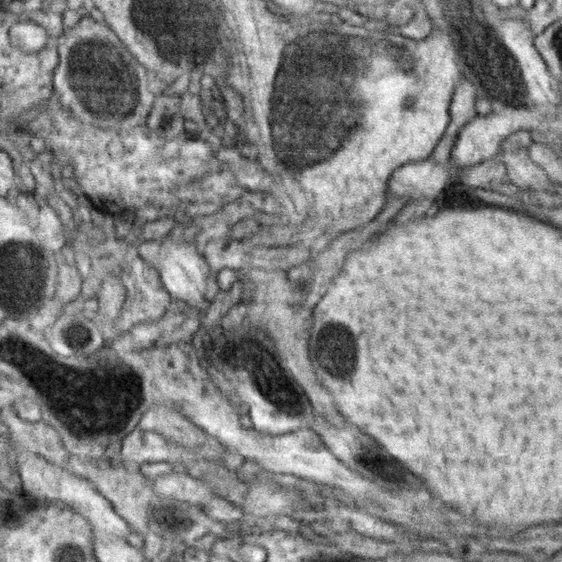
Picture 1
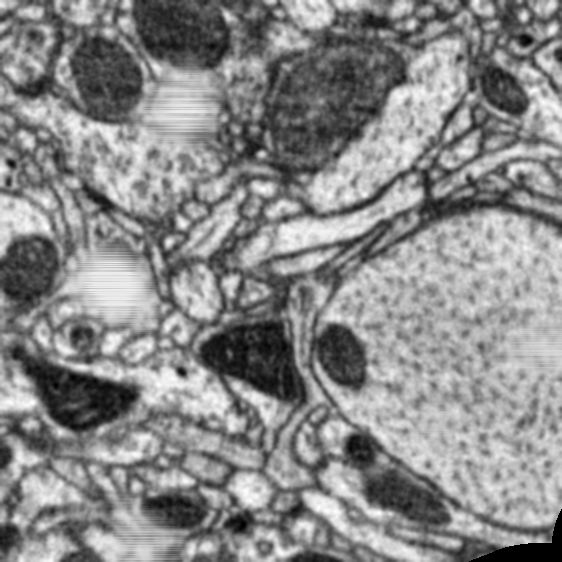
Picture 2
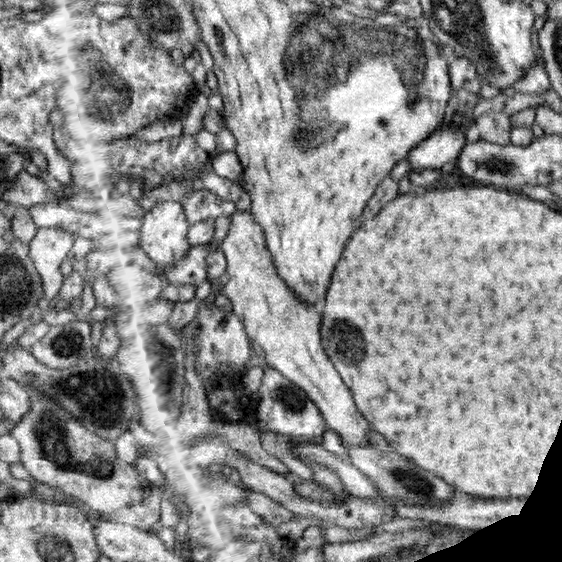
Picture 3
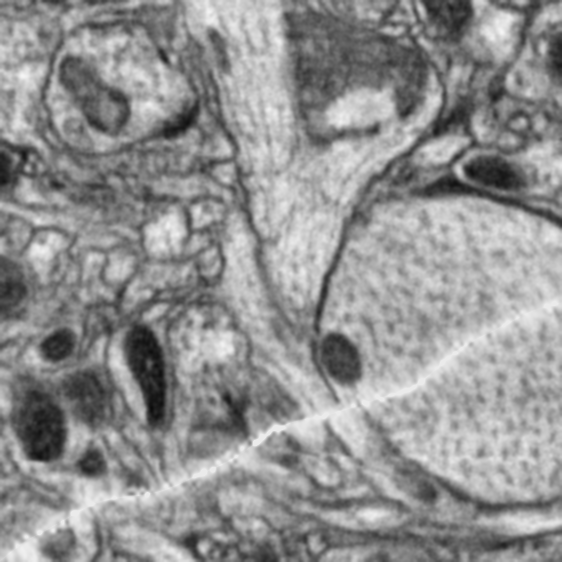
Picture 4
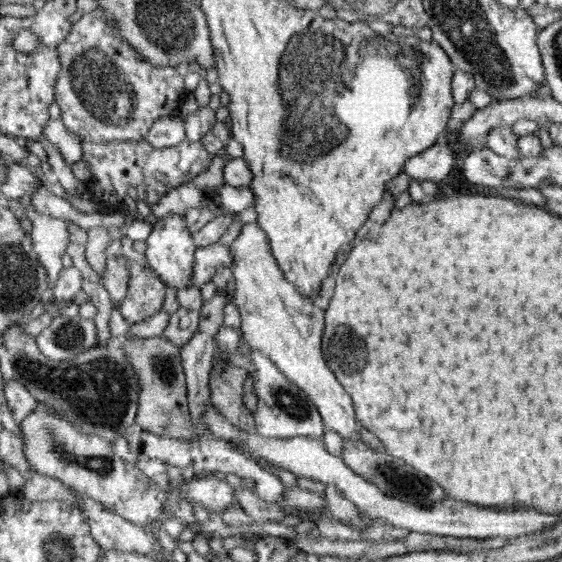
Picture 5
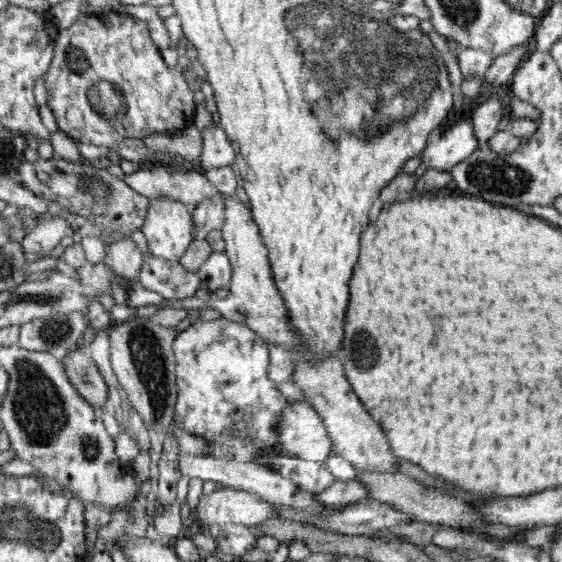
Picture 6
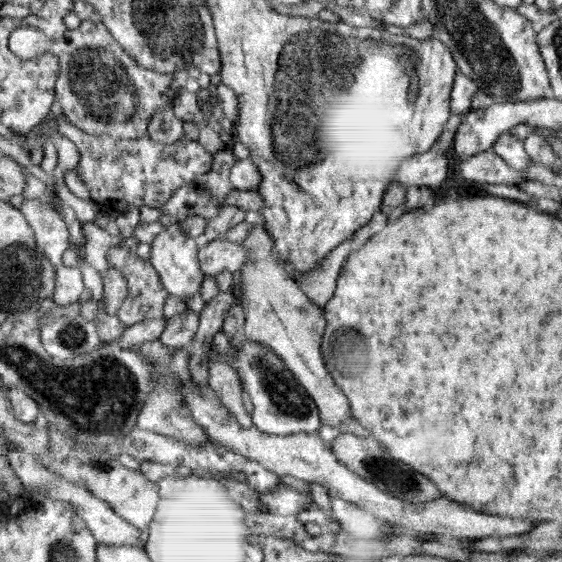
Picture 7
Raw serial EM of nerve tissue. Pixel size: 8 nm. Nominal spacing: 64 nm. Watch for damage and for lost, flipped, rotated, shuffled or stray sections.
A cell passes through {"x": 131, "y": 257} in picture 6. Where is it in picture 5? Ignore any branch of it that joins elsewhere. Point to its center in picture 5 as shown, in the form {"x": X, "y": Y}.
{"x": 116, "y": 281}

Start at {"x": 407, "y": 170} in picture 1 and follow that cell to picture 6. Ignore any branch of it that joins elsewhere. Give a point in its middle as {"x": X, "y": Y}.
{"x": 447, "y": 152}

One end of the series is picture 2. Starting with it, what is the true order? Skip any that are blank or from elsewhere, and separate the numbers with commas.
2, 1, 7, 5, 3, 4, 6

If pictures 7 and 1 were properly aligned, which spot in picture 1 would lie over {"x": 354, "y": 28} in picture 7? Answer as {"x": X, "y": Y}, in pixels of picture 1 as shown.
{"x": 353, "y": 28}

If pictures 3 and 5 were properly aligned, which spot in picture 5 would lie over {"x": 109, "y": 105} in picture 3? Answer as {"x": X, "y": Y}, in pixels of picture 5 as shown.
{"x": 111, "y": 111}

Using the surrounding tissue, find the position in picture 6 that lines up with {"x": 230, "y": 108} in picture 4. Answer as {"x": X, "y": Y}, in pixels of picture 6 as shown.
{"x": 230, "y": 111}

